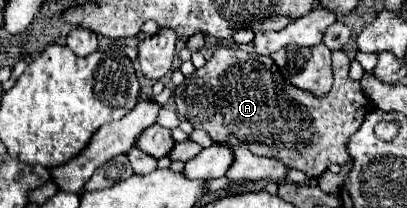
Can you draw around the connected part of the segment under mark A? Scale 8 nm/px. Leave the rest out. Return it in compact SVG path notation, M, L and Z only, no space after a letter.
M220 48L212 54L206 66L198 68L190 74L184 84L176 86L174 100L178 106L178 116L188 120L194 128L206 130L214 142L224 142L230 146L244 146L258 156L270 156L284 162L288 168L298 168L312 178L318 178L330 164L346 164L350 154L346 152L348 138L358 132L364 116L374 110L374 104L364 94L360 80L352 80L348 76L350 58L346 50L332 52L334 66L334 86L326 96L310 96L310 92L302 92L302 88L294 88L286 84L282 72L278 72L274 60L270 56L254 56L244 50Z

